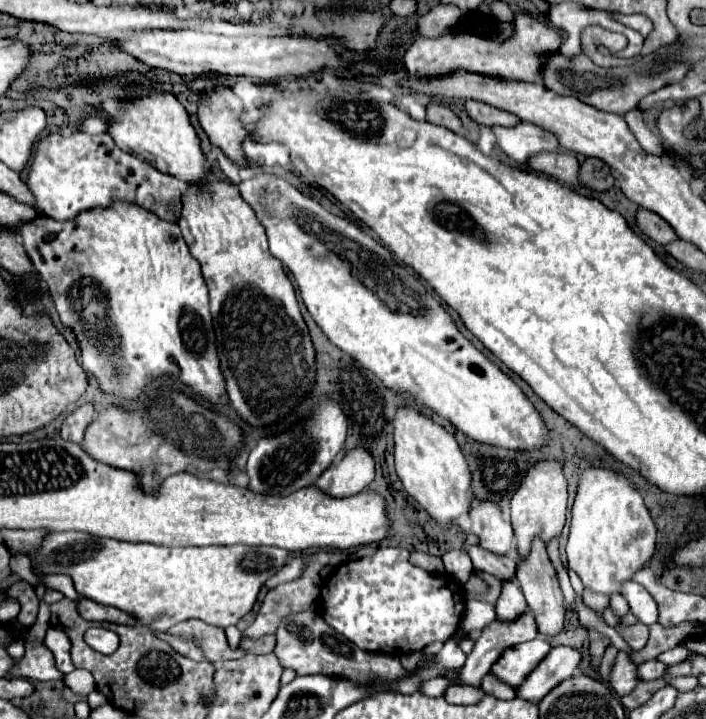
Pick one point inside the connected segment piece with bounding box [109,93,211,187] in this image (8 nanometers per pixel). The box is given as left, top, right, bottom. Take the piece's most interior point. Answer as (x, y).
(157, 127)

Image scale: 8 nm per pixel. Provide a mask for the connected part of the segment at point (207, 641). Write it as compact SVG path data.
M189 619L183 623L177 623L169 629L169 635L191 639L205 655L207 661L227 661L227 659L239 659L245 651L243 649L229 649L225 631L221 627L211 627L199 619Z

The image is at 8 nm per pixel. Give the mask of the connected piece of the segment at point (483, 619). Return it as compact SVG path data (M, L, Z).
M467 601L467 611L463 613L463 627L467 629L469 637L475 639L475 635L495 619L493 605L479 603L479 601Z

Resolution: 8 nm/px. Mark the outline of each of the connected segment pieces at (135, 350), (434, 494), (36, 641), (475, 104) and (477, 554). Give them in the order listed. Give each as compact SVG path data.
M113 203L107 209L91 209L91 211L83 211L77 219L73 221L55 221L51 217L45 215L37 215L35 221L21 225L19 227L19 235L21 241L37 269L37 273L43 277L43 281L49 287L49 293L53 297L55 309L59 313L59 319L65 327L69 327L75 333L75 341L81 349L81 365L83 369L89 373L89 377L93 377L99 385L99 389L107 395L117 395L121 401L125 403L135 403L137 399L145 397L145 389L149 385L153 385L157 379L161 377L171 377L177 379L179 383L183 383L185 387L189 387L197 397L203 397L205 401L209 401L209 405L217 411L221 411L229 399L227 399L227 389L223 383L223 371L219 367L219 355L217 355L217 341L215 341L215 331L213 331L213 319L211 319L211 311L209 311L209 295L207 295L207 285L205 279L201 275L201 265L195 257L189 255L189 247L179 231L177 225L161 221L157 215L153 215L151 211L137 207L133 203Z
M399 409L395 415L395 469L403 489L439 527L447 529L455 525L461 515L469 515L475 501L473 477L455 437L415 409Z
M41 601L39 617L23 639L25 655L9 669L11 677L23 677L29 681L49 681L49 679L63 677L63 673L59 673L55 669L53 653L45 647L47 627L49 627L49 605L45 601Z
M467 101L467 113L473 121L481 123L481 125L503 125L503 127L515 127L515 123L519 123L521 119L517 119L517 115L511 115L507 111L501 111L497 107L479 103L479 101Z
M473 545L469 549L469 557L475 565L475 569L481 569L481 571L487 571L491 575L495 575L499 581L515 581L515 571L517 571L517 553L511 553L511 555L493 555L493 553L487 553L485 549Z

